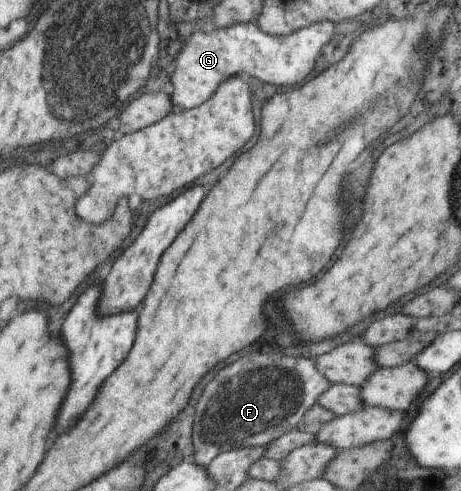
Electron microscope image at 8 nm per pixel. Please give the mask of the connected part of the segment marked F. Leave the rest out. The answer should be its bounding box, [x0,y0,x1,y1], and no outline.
[195,352,331,468]

